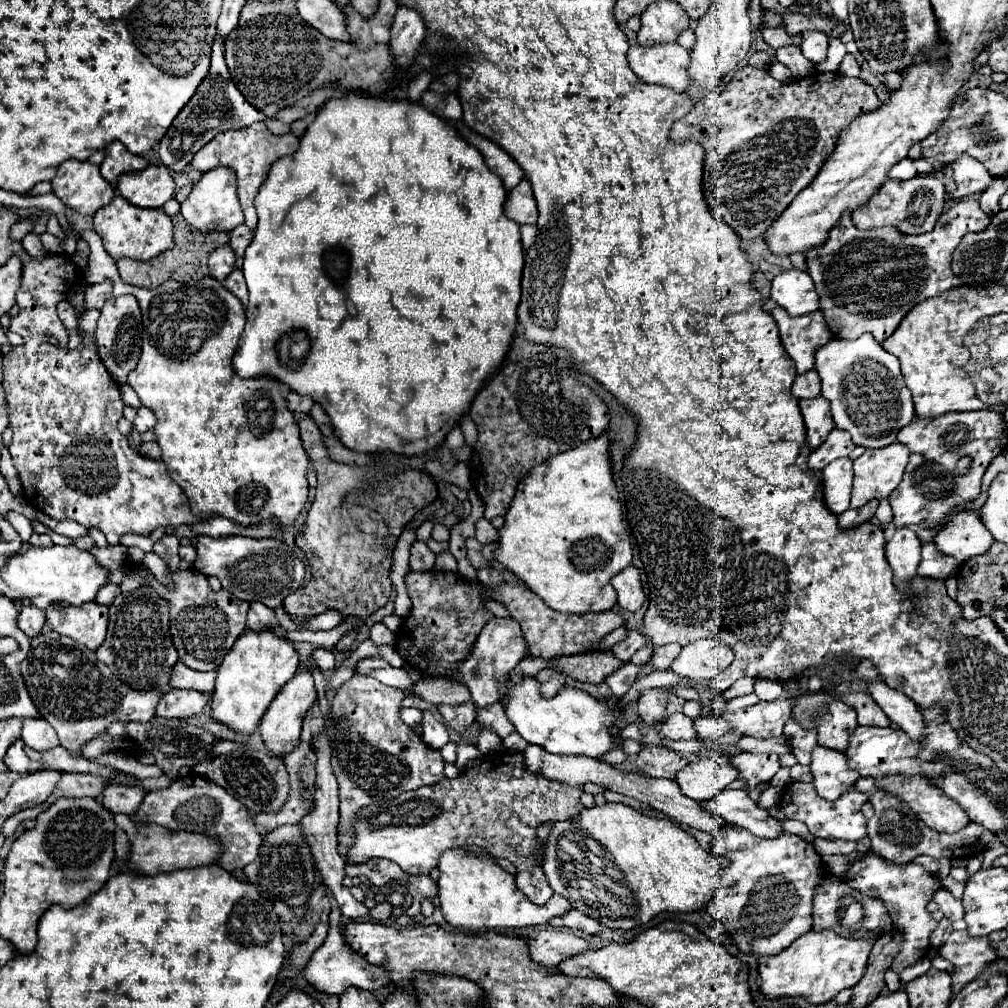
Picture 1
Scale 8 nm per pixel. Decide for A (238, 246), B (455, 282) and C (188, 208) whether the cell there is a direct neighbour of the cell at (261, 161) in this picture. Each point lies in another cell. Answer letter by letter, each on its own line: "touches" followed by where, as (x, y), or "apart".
A: touches (248, 227)
B: touches (265, 178)
C: touches (236, 186)

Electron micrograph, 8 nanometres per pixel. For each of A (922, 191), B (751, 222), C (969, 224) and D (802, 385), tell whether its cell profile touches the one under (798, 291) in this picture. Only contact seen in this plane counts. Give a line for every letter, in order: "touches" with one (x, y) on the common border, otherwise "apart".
A: apart
B: apart
C: touches (814, 288)
D: apart

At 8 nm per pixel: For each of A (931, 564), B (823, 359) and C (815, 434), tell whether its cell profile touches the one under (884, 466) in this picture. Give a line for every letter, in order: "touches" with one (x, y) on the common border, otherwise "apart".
A: apart
B: touches (881, 446)
C: apart

